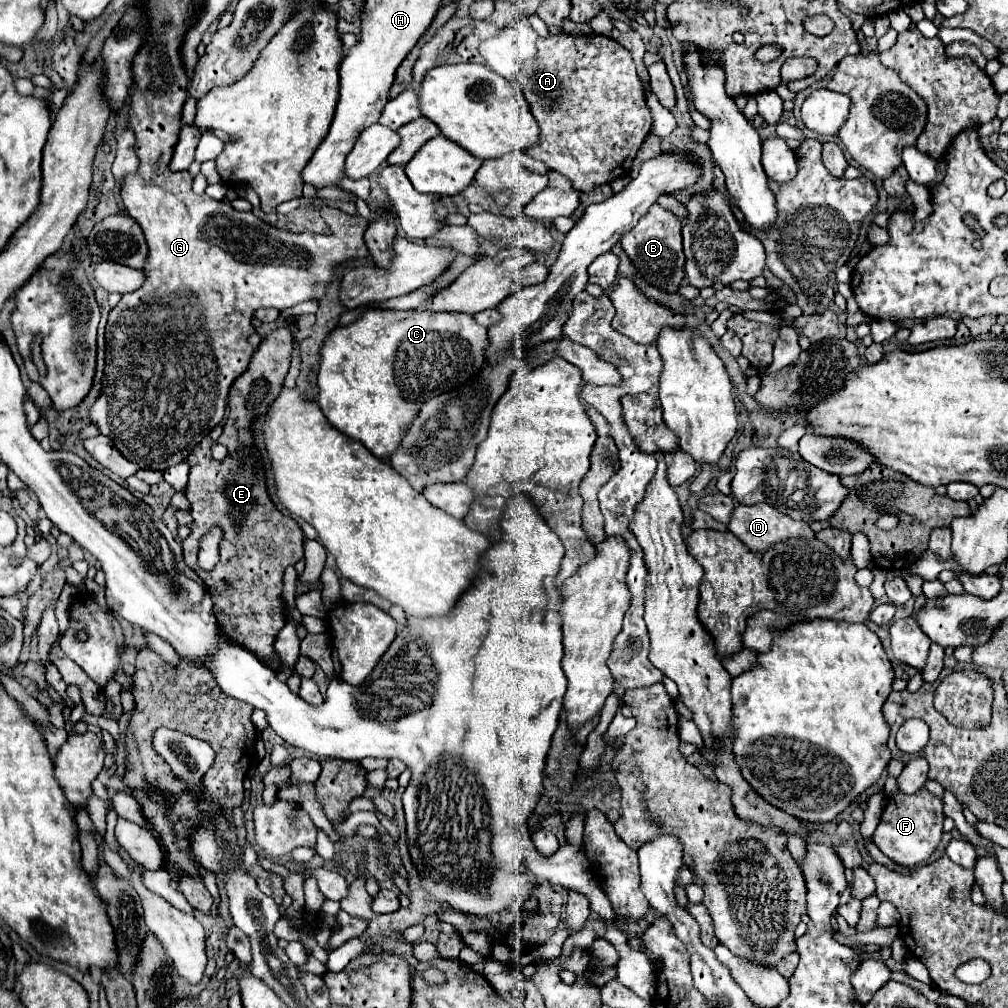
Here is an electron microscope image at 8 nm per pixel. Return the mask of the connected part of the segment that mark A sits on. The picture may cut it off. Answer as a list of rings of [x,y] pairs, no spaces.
[[[549,35],[537,41],[535,61],[527,61],[527,69],[519,73],[513,83],[531,107],[539,123],[539,143],[529,147],[527,153],[543,161],[549,169],[563,173],[571,179],[573,189],[589,193],[617,177],[625,177],[631,163],[649,135],[651,115],[643,95],[643,81],[637,75],[631,53],[615,39],[605,35]]]

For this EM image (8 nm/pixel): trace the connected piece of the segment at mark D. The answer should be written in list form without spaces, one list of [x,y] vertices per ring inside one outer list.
[[[759,503],[759,505],[737,505],[735,513],[731,515],[731,523],[727,525],[727,529],[753,553],[763,553],[769,547],[773,547],[779,541],[785,541],[789,537],[801,537],[801,539],[813,539],[815,533],[809,529],[809,525],[805,521],[795,521],[783,513],[779,513],[775,507],[767,505],[767,503]]]

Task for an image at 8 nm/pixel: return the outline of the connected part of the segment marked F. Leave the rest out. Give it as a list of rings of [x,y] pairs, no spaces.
[[[921,789],[917,795],[893,795],[887,797],[881,821],[873,833],[873,843],[881,849],[883,855],[905,867],[917,867],[925,863],[943,837],[943,801],[933,797],[927,789]]]

